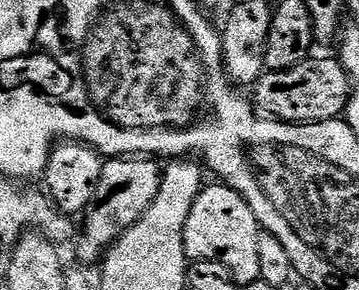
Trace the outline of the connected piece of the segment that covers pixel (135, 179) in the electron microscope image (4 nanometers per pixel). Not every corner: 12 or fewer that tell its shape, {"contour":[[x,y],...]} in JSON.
{"contour":[[145,156],[102,165],[76,235],[78,263],[96,263],[141,219],[162,167]]}

